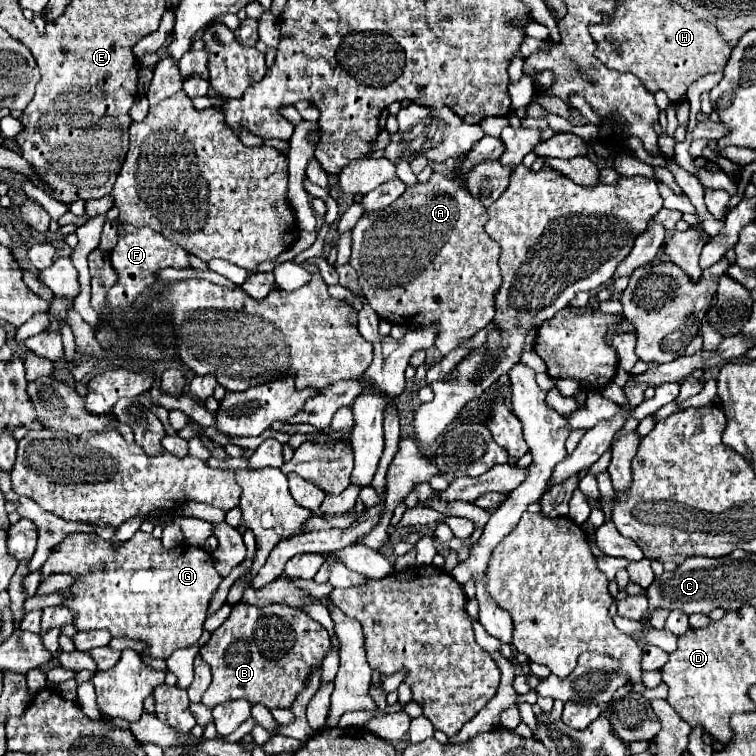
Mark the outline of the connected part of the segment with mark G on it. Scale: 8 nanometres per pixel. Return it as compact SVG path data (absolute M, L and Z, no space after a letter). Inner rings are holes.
M68 533L40 571L42 579L54 573L74 579L62 605L72 611L72 625L78 631L106 629L112 637L142 641L146 649L140 655L154 659L168 659L176 649L198 643L208 617L208 603L222 581L206 549L186 543L164 549L152 533L140 533L140 537L120 545L104 543L92 533Z

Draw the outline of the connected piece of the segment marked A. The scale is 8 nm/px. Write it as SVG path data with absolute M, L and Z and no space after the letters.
M434 173L428 183L406 187L406 191L386 209L364 213L352 229L350 265L356 269L364 297L378 317L404 327L438 321L440 327L435 346L444 355L456 349L460 339L468 339L478 329L486 327L494 317L494 297L502 285L498 267L500 249L498 243L486 235L486 221L486 207L480 205L466 187L440 173Z

